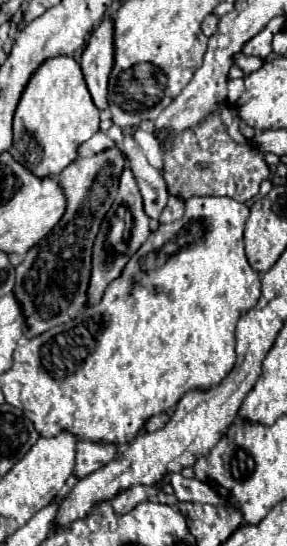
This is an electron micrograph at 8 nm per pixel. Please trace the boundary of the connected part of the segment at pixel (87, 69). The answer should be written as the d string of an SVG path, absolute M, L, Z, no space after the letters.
M104 19L90 35L90 41L82 55L82 71L88 91L100 109L108 107L108 77L114 67L114 25Z

